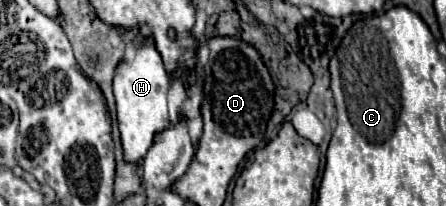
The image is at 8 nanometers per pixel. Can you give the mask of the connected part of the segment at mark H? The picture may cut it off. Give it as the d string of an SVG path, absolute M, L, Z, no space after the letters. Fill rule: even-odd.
M145 36L135 44L135 58L133 60L121 60L115 68L113 76L113 94L117 100L117 118L119 118L119 130L123 140L123 152L127 162L139 162L149 146L153 144L155 132L161 132L169 126L169 114L167 114L167 90L169 90L169 76L163 66L163 58L157 52L153 38Z

